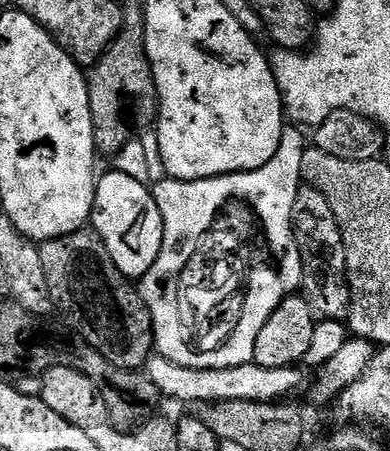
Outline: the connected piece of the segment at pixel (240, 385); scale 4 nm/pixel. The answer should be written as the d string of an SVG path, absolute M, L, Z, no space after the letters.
M153 355L146 365L146 375L160 391L161 397L181 400L184 404L211 406L222 402L262 402L270 404L283 401L291 392L296 392L304 376L299 367L267 368L255 362L246 366L234 366L226 370L198 370L170 362L165 356Z

